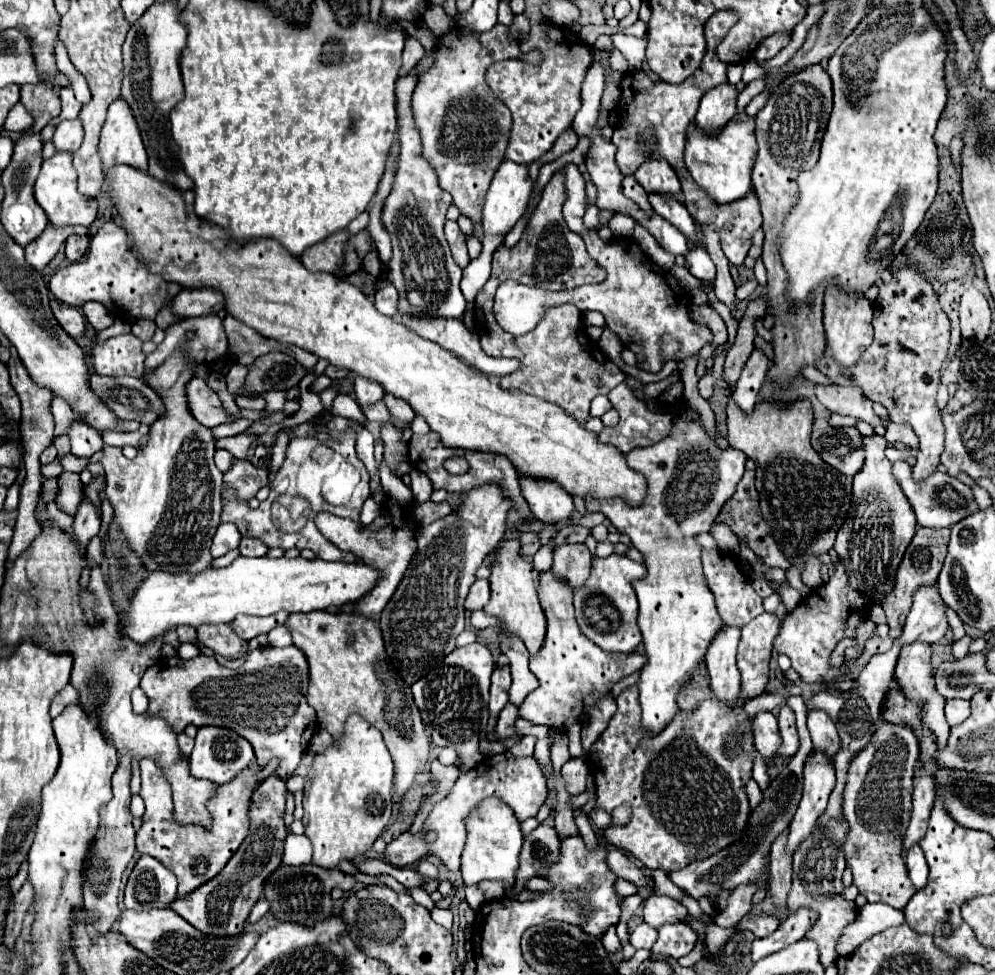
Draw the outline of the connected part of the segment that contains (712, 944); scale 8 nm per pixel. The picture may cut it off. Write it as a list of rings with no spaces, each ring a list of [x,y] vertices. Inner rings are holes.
[[[709,920],[709,924],[707,924],[707,936],[705,936],[705,944],[707,944],[709,952],[717,954],[721,950],[721,946],[723,946],[723,940],[729,940],[731,932],[733,932],[733,928],[719,928],[717,924],[713,924]]]

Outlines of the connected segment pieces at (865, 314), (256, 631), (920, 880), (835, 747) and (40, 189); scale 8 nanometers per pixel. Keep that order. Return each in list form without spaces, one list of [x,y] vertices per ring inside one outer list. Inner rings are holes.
[[[833,286],[827,288],[825,292],[825,308],[823,308],[823,326],[825,326],[825,336],[827,336],[827,348],[835,362],[843,368],[851,368],[867,350],[867,346],[873,342],[873,306],[867,298],[855,298],[853,294],[843,294],[835,290]]]
[[[285,610],[275,612],[273,616],[239,614],[235,620],[231,622],[231,626],[235,626],[235,630],[237,630],[237,634],[241,634],[241,638],[251,640],[251,638],[255,638],[255,636],[259,636],[259,634],[271,632],[275,626],[283,624],[283,622],[287,620],[287,616],[289,616],[289,614],[287,614]]]
[[[913,846],[907,852],[905,862],[907,862],[907,870],[909,870],[909,878],[911,878],[913,886],[917,890],[921,890],[927,884],[927,876],[929,876],[929,866],[925,862],[925,856],[923,856],[921,848],[919,846]]]
[[[821,710],[809,712],[807,714],[807,728],[813,738],[815,750],[823,750],[829,756],[835,756],[839,752],[839,746],[841,746],[839,734],[835,730],[835,724],[831,722],[831,718],[825,712],[821,712]]]
[[[57,152],[53,158],[45,160],[41,166],[41,172],[35,180],[33,194],[35,194],[37,204],[45,210],[45,214],[53,226],[77,226],[77,224],[81,224],[81,226],[89,228],[97,216],[97,202],[93,198],[81,196],[77,192],[77,172],[71,164],[71,158],[73,156],[67,152]]]

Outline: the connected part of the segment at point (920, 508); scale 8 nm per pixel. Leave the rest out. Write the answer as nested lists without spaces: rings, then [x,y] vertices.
[[[893,462],[893,474],[895,474],[903,494],[907,496],[915,516],[917,516],[917,524],[923,526],[923,528],[947,528],[947,526],[953,526],[959,520],[963,520],[969,514],[979,510],[977,504],[975,504],[971,488],[965,486],[963,482],[959,482],[957,478],[949,476],[949,474],[935,470],[925,480],[917,482],[913,478],[913,466],[909,466],[907,462]]]

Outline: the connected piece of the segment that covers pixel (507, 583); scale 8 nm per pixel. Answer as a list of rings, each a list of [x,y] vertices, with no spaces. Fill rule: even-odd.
[[[505,540],[499,550],[497,556],[493,560],[491,566],[491,600],[489,604],[483,608],[485,614],[497,618],[497,634],[505,634],[505,636],[517,636],[523,640],[523,644],[527,646],[529,654],[535,656],[543,642],[545,642],[545,634],[547,634],[547,620],[545,620],[545,612],[539,604],[539,594],[537,594],[537,586],[539,586],[539,574],[533,570],[531,558],[521,558],[519,556],[519,542],[517,540]]]

